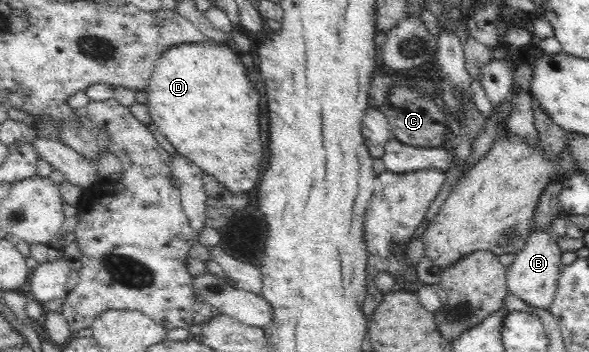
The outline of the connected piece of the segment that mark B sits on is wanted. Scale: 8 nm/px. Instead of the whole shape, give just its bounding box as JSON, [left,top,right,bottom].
[506,229,562,313]

